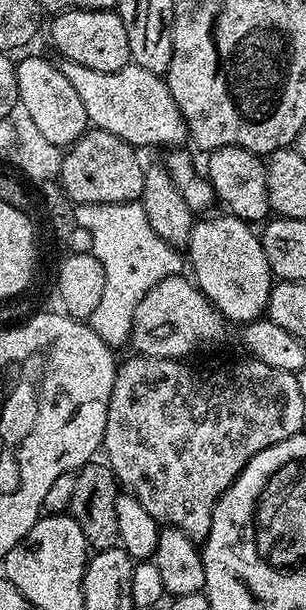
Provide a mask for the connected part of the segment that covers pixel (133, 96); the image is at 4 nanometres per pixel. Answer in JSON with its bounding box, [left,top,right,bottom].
[59,59,187,149]

